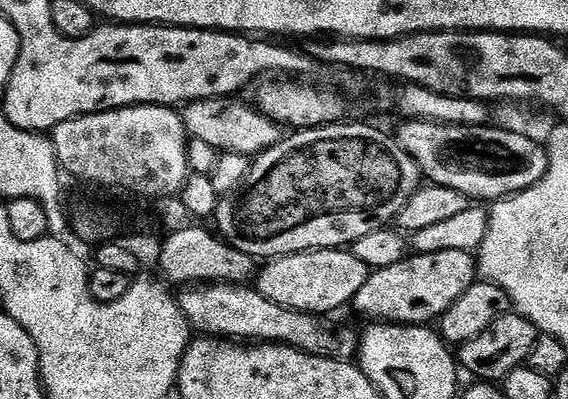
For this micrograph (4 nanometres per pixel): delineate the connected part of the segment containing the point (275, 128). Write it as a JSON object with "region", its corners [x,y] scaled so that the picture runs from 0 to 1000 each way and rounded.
{"region":[[[419,243],[370,246],[331,256],[320,268],[322,308],[331,338],[347,351],[363,351],[375,371],[394,386],[447,391],[488,363],[502,343],[491,308],[482,306],[442,258],[421,256]]]}

